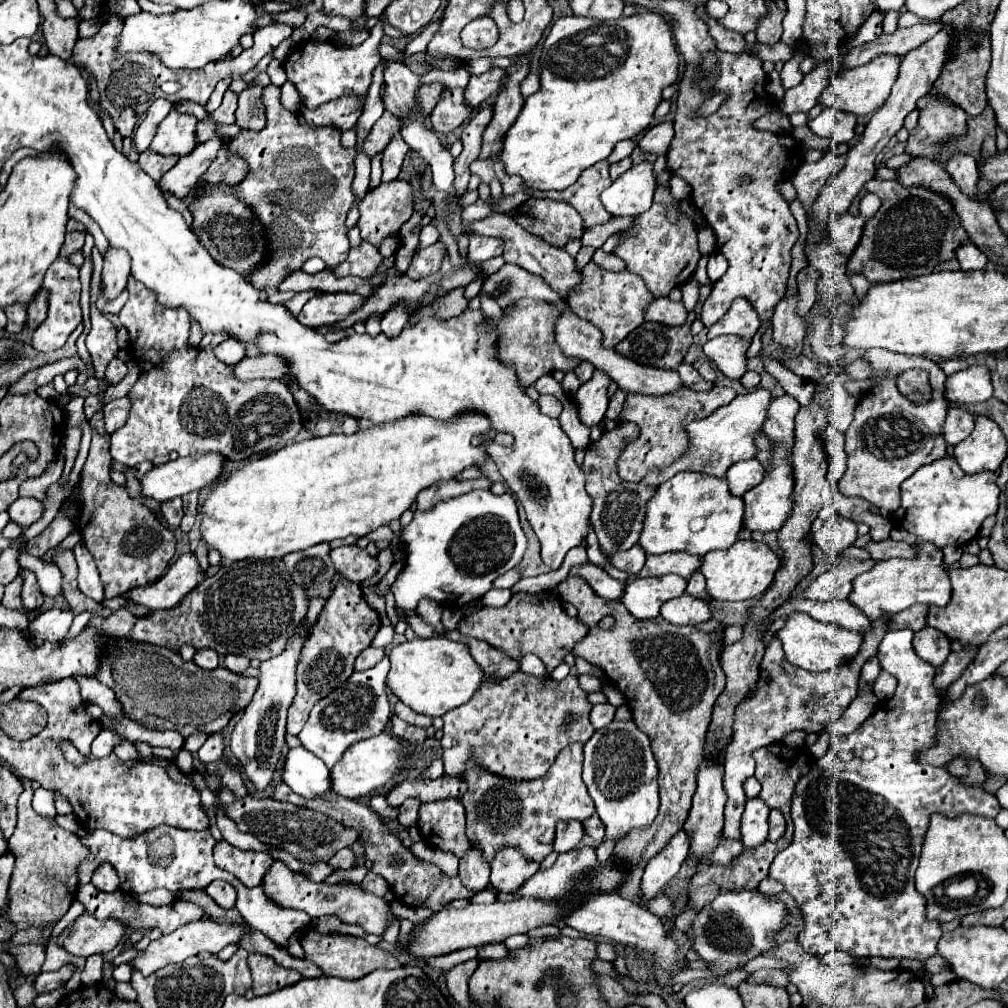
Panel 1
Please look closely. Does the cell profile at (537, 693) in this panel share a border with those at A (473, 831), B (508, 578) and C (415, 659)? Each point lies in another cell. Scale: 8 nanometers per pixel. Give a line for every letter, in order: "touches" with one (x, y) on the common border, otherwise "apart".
A: touches (518, 778)
B: apart
C: touches (468, 700)

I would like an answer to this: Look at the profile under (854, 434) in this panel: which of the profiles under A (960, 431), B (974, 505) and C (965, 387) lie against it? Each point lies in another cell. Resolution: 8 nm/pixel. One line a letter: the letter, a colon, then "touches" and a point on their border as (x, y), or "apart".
A: touches (942, 428)
B: touches (909, 477)
C: touches (943, 388)

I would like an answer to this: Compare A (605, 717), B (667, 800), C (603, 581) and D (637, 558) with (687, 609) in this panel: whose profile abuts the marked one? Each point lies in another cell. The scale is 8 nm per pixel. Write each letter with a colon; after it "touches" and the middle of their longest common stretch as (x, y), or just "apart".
A: apart
B: touches (676, 624)
C: apart
D: apart

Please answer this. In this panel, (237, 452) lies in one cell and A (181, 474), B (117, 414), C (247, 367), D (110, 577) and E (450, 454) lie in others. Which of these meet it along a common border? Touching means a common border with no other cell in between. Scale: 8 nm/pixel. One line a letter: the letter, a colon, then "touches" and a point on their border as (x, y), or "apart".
A: touches (206, 452)
B: touches (128, 415)
C: touches (251, 379)
D: touches (109, 448)
E: touches (273, 450)

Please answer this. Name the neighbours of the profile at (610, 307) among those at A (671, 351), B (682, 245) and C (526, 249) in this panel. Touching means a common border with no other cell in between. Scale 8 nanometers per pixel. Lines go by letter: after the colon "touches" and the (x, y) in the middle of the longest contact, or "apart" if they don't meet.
A: touches (629, 333)
B: touches (642, 281)
C: touches (574, 286)

